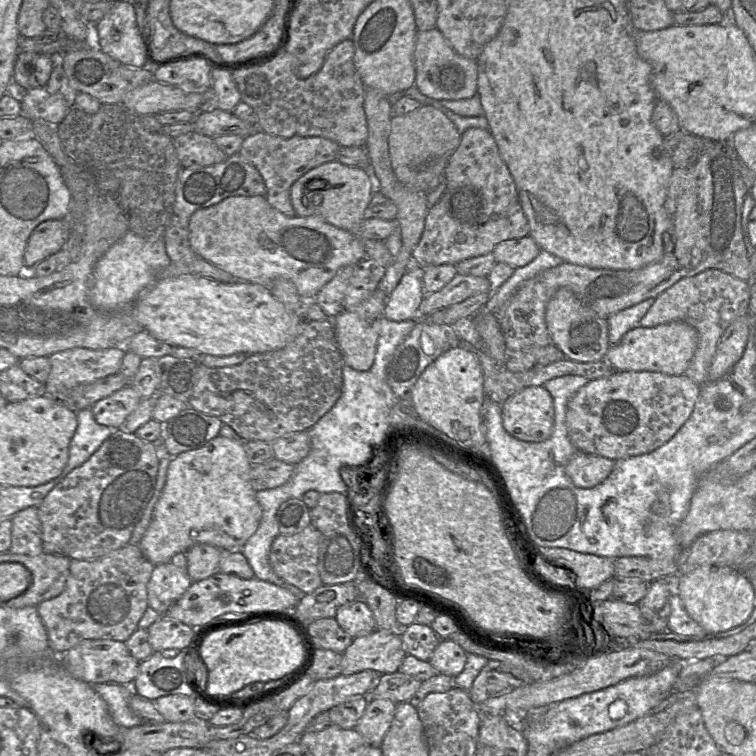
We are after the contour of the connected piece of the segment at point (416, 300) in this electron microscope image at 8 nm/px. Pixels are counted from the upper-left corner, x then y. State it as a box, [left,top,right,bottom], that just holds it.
[384,267,426,321]

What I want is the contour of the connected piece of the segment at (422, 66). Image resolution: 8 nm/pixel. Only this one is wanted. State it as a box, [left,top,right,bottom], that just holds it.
[414,28,478,100]

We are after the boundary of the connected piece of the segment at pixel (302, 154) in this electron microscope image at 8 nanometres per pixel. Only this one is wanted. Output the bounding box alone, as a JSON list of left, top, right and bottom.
[238,129,340,217]

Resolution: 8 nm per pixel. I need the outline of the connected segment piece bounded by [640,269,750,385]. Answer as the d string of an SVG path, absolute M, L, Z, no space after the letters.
M707 269L681 279L654 299L641 319L640 327L651 328L673 321L682 321L694 327L698 334L698 346L684 375L698 385L704 384L723 332L732 321L748 312L748 282L718 269Z

